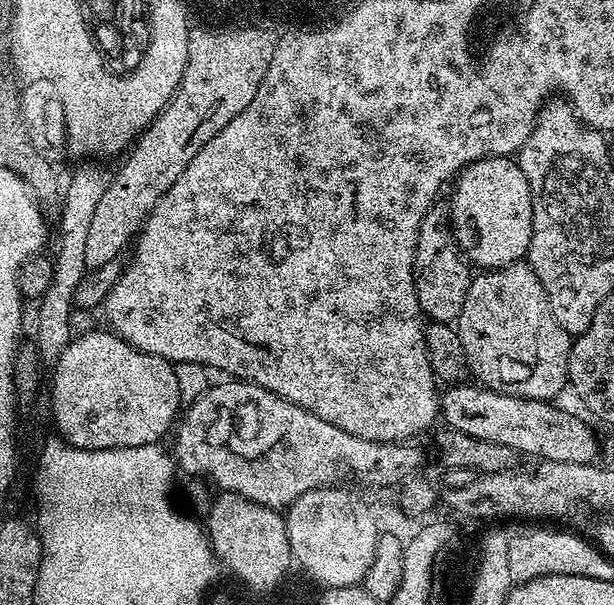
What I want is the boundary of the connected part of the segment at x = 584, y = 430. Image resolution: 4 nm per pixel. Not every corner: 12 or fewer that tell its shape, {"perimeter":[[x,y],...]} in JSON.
{"perimeter":[[452,384],[451,429],[562,464],[595,463],[598,434],[551,401]]}

